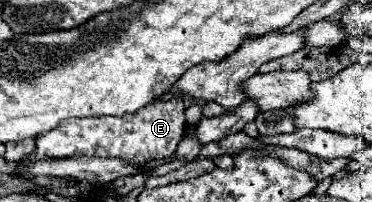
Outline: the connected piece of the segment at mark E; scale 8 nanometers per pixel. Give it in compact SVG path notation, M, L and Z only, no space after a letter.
M172 99L170 103L152 101L146 107L122 117L66 119L54 131L40 133L36 137L36 149L30 153L28 161L64 159L64 157L80 157L80 155L118 157L118 159L126 159L128 163L170 159L182 139L184 129L186 129L186 121L184 121L182 99Z

